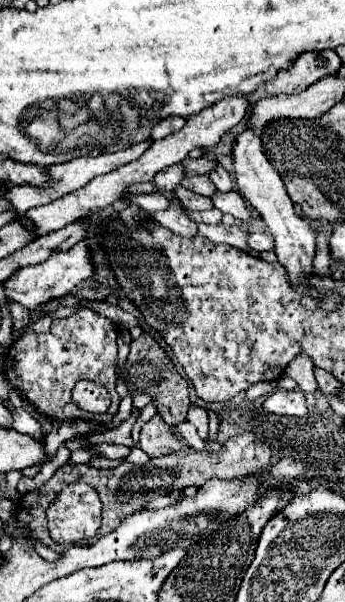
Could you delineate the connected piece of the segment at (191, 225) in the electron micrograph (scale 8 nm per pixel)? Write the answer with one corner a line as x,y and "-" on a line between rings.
177,199
171,201
171,207
167,211
151,213
151,219
157,221
159,225
167,227
169,231
173,231
179,237
191,238
197,234
197,224
187,219
187,215

